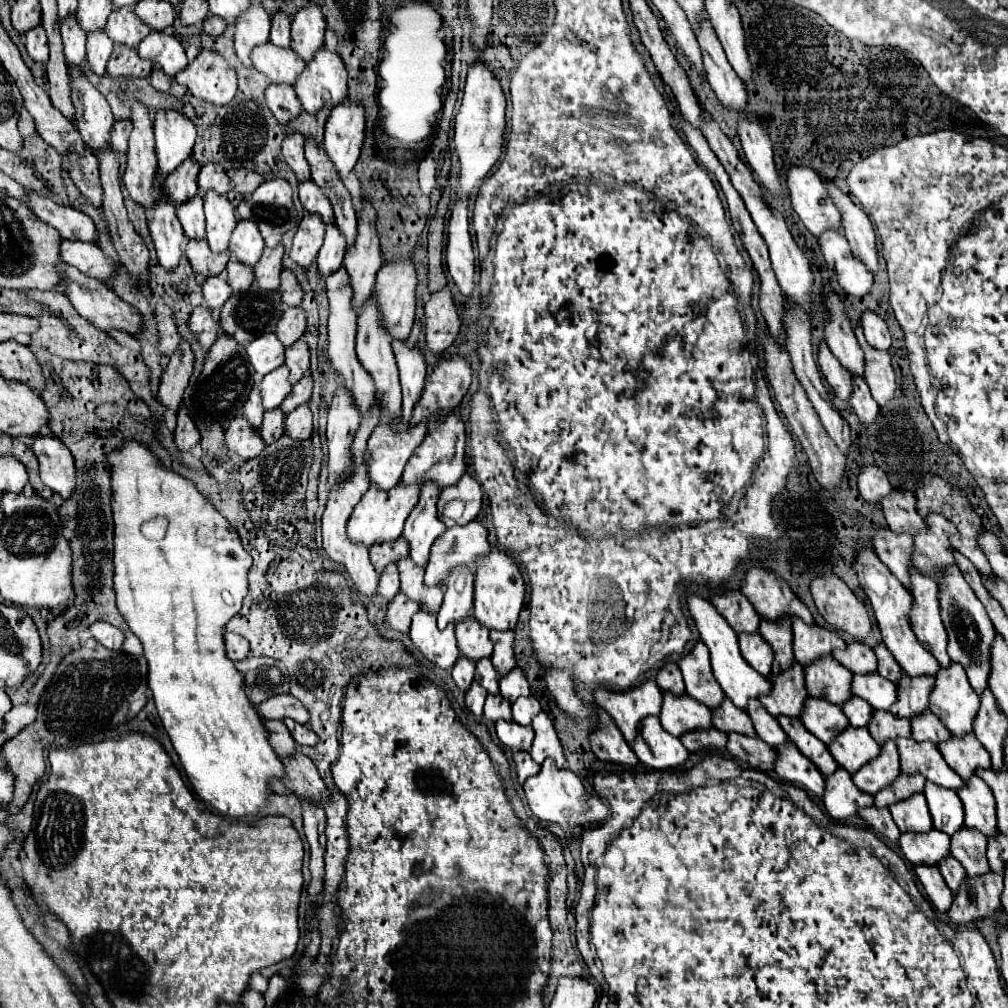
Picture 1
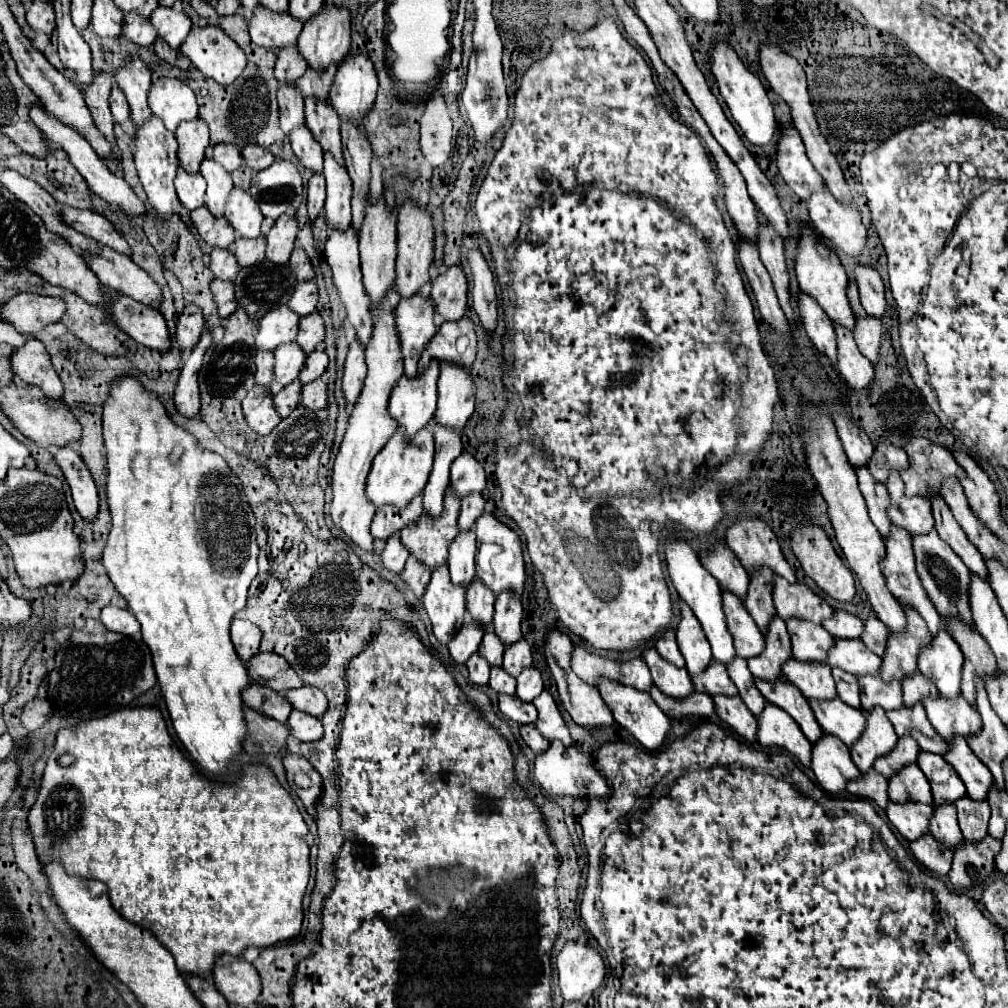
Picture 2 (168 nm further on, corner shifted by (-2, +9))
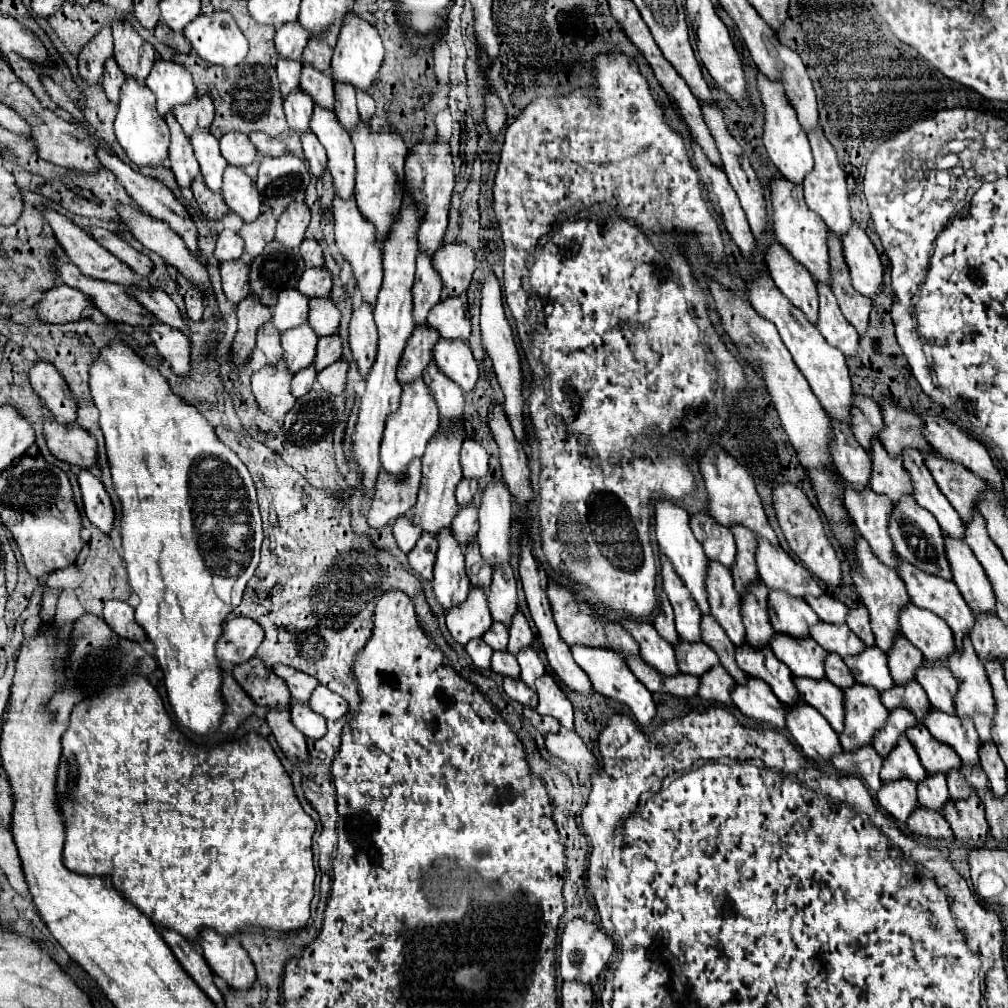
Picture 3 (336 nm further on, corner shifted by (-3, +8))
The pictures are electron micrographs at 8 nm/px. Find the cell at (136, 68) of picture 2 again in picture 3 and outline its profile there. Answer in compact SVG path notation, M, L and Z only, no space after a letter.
M116 21L114 31L114 59L126 77L136 77L138 83L144 83L146 75L154 63L154 47L144 41L130 23Z

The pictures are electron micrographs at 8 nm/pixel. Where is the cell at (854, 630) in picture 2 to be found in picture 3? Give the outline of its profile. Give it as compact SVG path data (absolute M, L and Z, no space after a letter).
M824 593L824 595L820 595L820 597L808 595L808 597L806 597L806 603L814 609L814 613L816 613L822 621L834 623L834 625L846 623L848 607L846 607L842 601L838 601L836 597L832 597L832 595L828 595L828 593Z

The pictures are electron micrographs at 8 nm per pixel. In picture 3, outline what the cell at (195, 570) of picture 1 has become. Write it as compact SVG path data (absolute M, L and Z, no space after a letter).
M112 339L96 355L94 363L90 365L90 393L92 393L92 399L94 399L96 407L98 407L98 411L100 411L100 429L102 429L104 439L106 439L106 453L108 453L110 469L112 469L112 479L114 479L116 493L120 497L122 511L124 511L124 519L122 519L122 557L124 557L124 567L126 567L126 573L128 573L130 587L140 597L140 605L136 607L136 621L144 627L148 639L156 645L156 659L158 659L158 665L164 671L168 699L170 699L170 705L172 705L172 709L174 709L174 713L178 717L178 723L192 729L194 733L200 733L200 735L214 733L218 729L218 725L220 725L222 715L224 715L224 701L222 701L222 695L220 695L222 677L220 677L218 659L214 655L216 653L214 647L216 647L216 641L222 635L222 623L240 605L244 587L250 581L250 577L254 575L254 571L258 567L258 561L260 561L262 519L260 519L260 511L258 511L258 503L256 503L256 487L252 483L252 477L250 477L246 465L238 459L238 455L234 451L230 451L218 439L218 435L216 435L214 427L208 423L208 419L194 405L188 405L182 397L174 395L172 389L168 387L166 379L160 375L160 371L150 367L124 341Z

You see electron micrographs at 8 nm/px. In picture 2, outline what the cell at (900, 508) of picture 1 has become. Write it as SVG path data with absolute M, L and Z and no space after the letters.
M881 442L877 448L875 448L875 454L869 462L869 472L873 474L873 478L881 484L887 484L889 480L889 474L893 470L901 472L909 466L909 460L907 460L907 454L905 450L901 448L895 448L887 442Z

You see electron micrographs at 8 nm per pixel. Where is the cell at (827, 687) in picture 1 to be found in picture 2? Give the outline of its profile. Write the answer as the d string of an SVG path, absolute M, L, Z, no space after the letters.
M789 620L787 630L791 634L795 660L827 664L827 654L833 648L835 638L823 626L803 620Z

